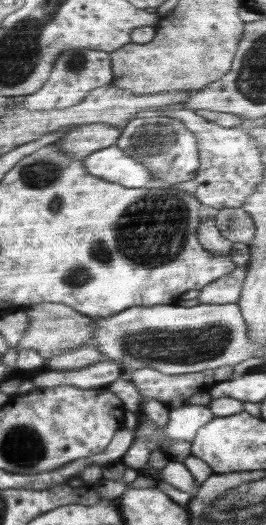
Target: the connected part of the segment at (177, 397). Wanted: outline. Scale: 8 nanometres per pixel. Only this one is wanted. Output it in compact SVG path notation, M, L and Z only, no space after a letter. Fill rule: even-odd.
M234 366L217 367L202 373L187 373L168 375L155 370L154 368L137 368L137 370L130 370L131 381L136 390L145 398L155 398L159 402L165 404L168 408L179 408L185 404L185 401L195 393L209 392L211 388L217 384L227 381L233 375Z

